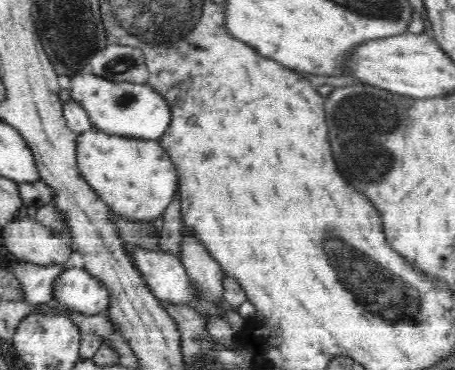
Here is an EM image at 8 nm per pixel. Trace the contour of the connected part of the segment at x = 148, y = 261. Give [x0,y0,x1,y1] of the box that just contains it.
[127,244,191,305]

